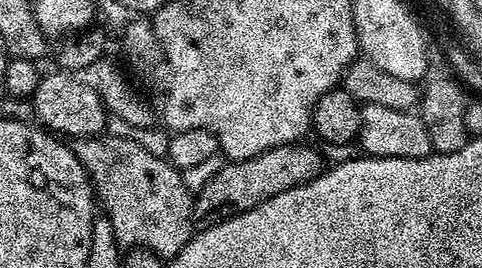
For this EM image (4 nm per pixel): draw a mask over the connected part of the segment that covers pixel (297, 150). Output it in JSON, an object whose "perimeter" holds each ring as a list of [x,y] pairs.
{"perimeter":[[[296,142],[291,145],[277,145],[259,156],[247,160],[224,163],[215,174],[196,193],[193,204],[193,219],[196,223],[213,225],[217,221],[229,218],[233,214],[249,211],[257,207],[263,199],[285,192],[288,188],[301,186],[317,178],[324,169],[322,153],[306,143]]]}

